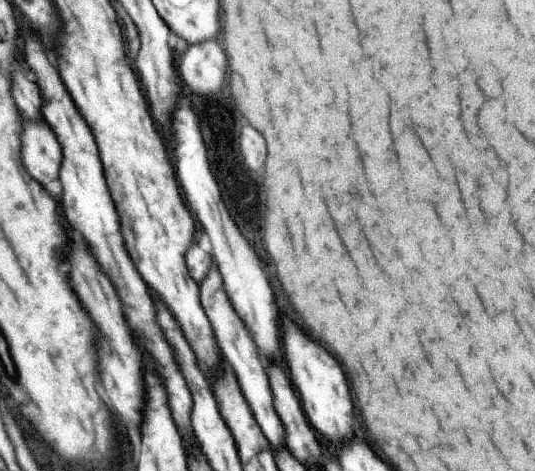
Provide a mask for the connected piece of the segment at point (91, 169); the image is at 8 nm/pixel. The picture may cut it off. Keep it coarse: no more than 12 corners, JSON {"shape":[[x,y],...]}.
{"shape":[[38,37],[26,61],[64,141],[64,219],[116,281],[184,439],[191,393],[124,251],[94,137]]}

